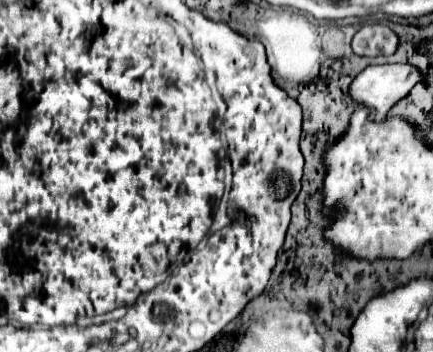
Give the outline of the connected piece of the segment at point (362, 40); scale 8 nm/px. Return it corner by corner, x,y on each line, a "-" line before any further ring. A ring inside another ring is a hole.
365,23
353,37
353,51
363,57
393,55
399,47
399,35
381,23

